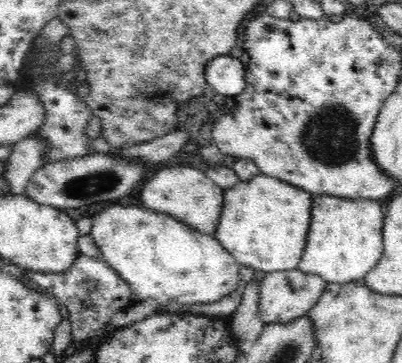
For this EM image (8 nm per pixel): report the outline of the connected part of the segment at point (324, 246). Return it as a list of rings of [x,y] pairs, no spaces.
[[[314,195],[310,229],[299,271],[322,277],[330,283],[364,279],[383,253],[384,211],[378,200]]]

